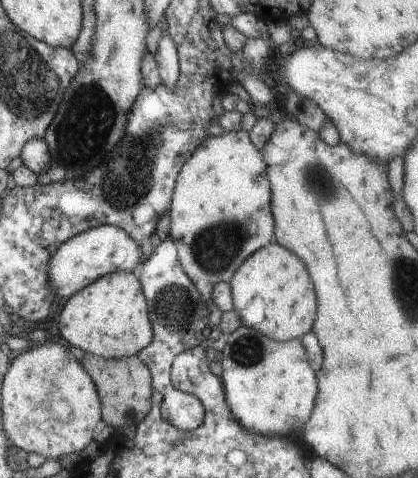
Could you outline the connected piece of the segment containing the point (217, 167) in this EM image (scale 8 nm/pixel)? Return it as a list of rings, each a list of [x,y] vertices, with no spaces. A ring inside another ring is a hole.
[[[237,129],[224,131],[219,136],[209,135],[197,145],[177,174],[168,207],[168,237],[175,244],[182,270],[205,300],[209,309],[207,324],[210,327],[218,326],[223,313],[211,299],[212,287],[219,282],[228,282],[249,254],[273,241],[274,221],[270,210],[271,192],[266,164],[261,159],[261,152],[251,143],[248,131]]]

